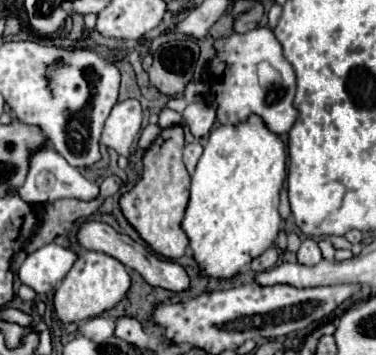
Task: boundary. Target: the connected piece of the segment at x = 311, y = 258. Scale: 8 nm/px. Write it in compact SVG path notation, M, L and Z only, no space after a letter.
M313 238L303 240L303 244L301 244L299 252L297 252L297 262L305 264L305 266L315 266L321 260L323 260L323 256L321 256L321 248L319 248L317 240L313 240Z

